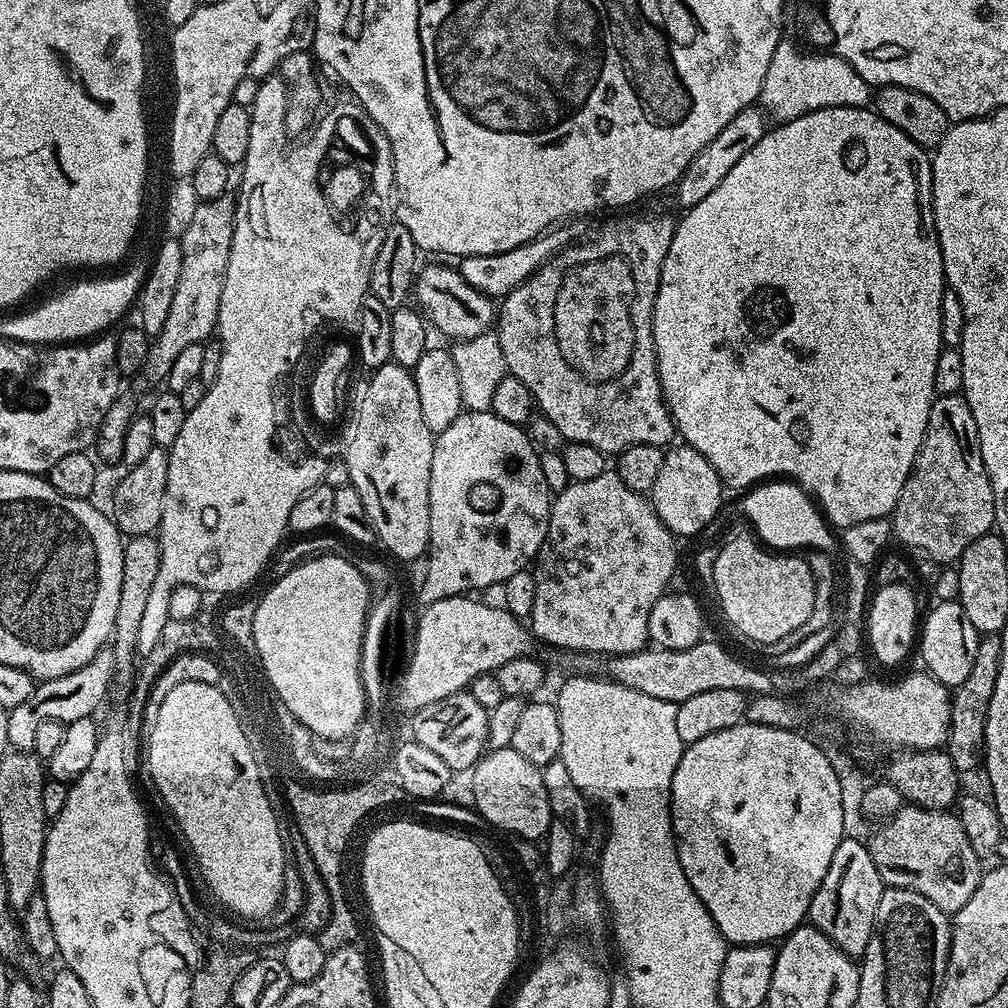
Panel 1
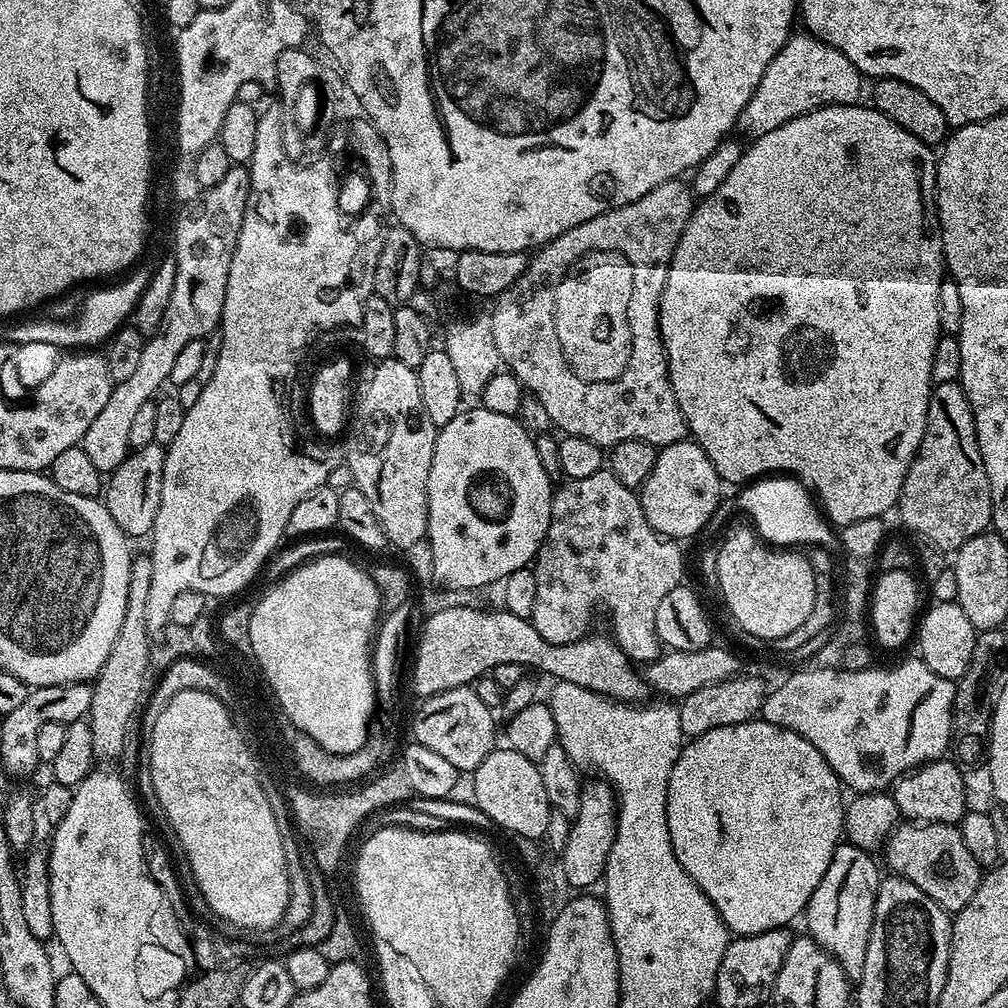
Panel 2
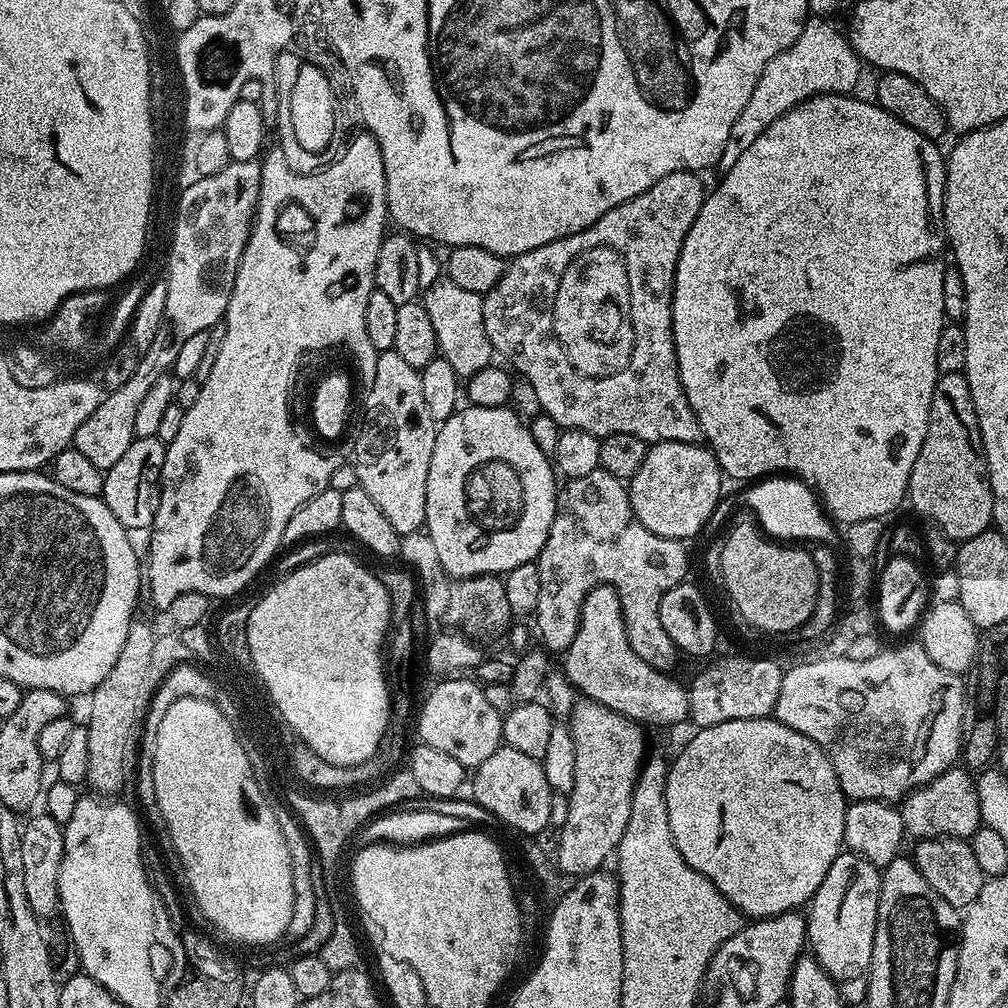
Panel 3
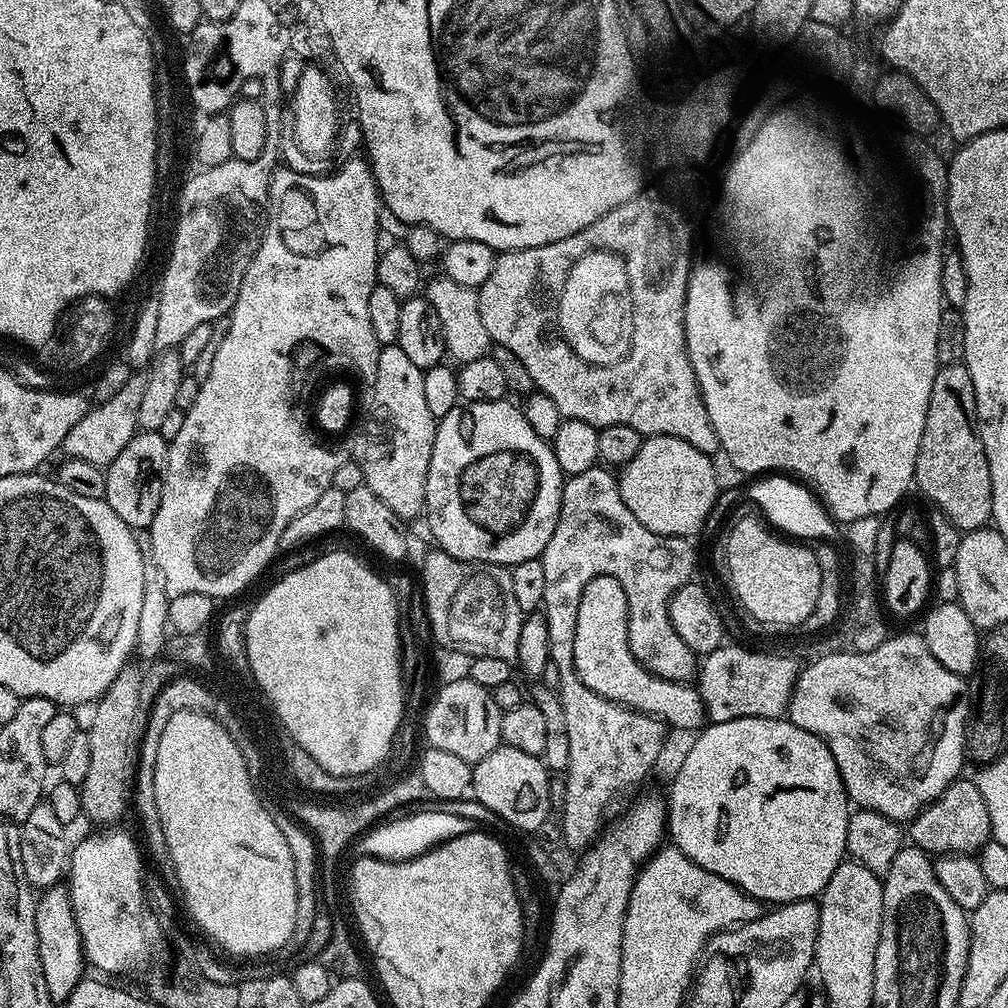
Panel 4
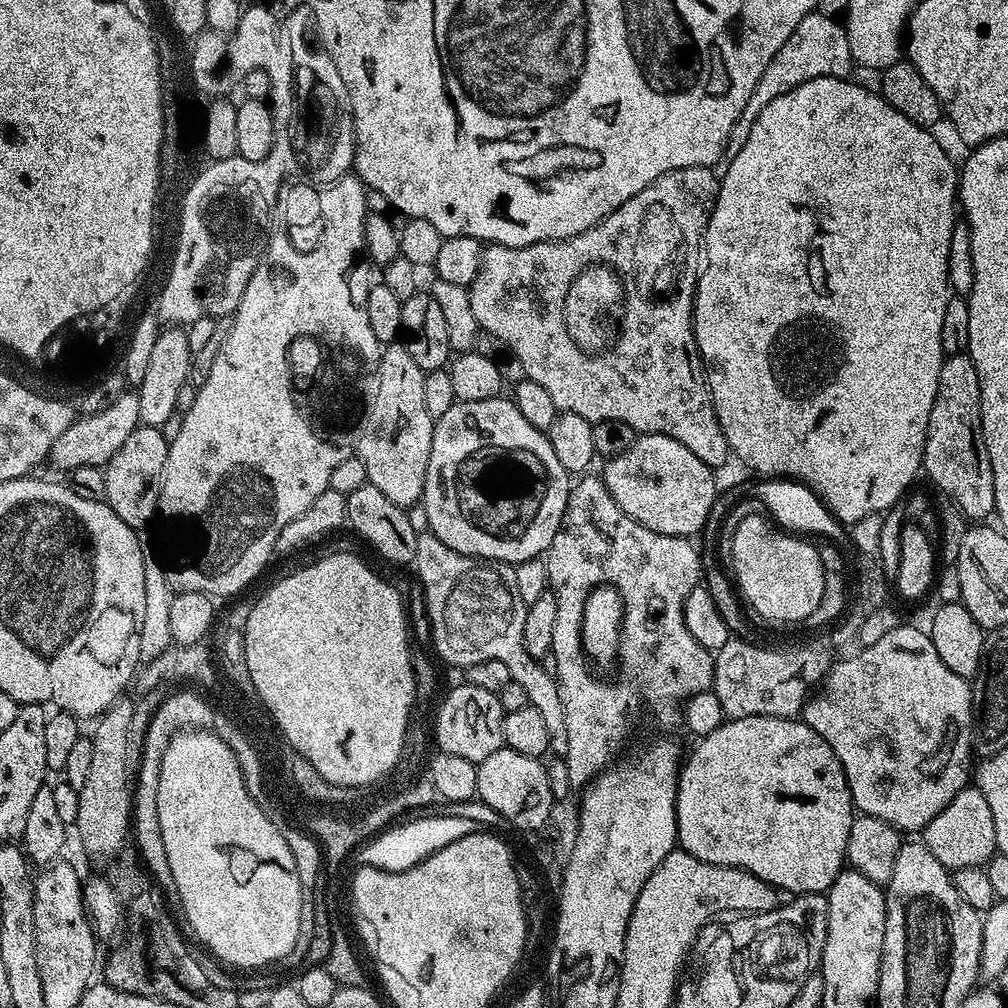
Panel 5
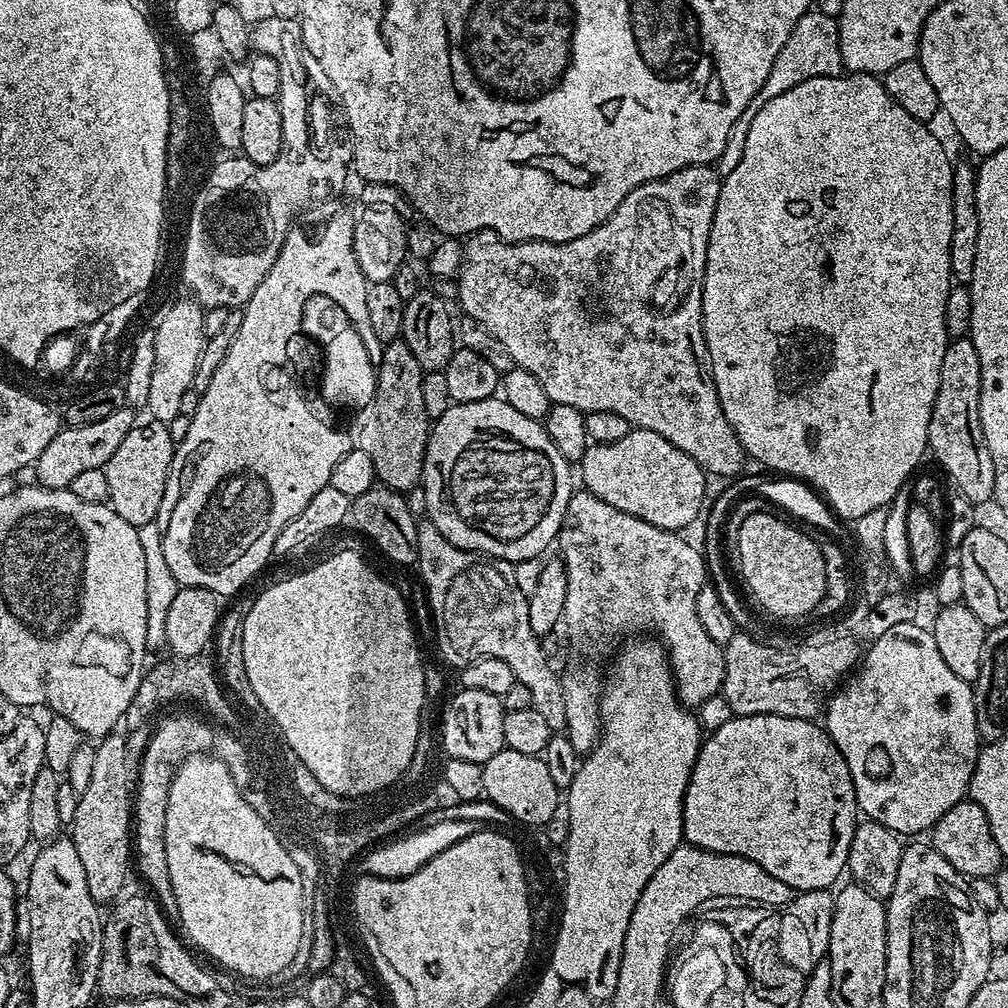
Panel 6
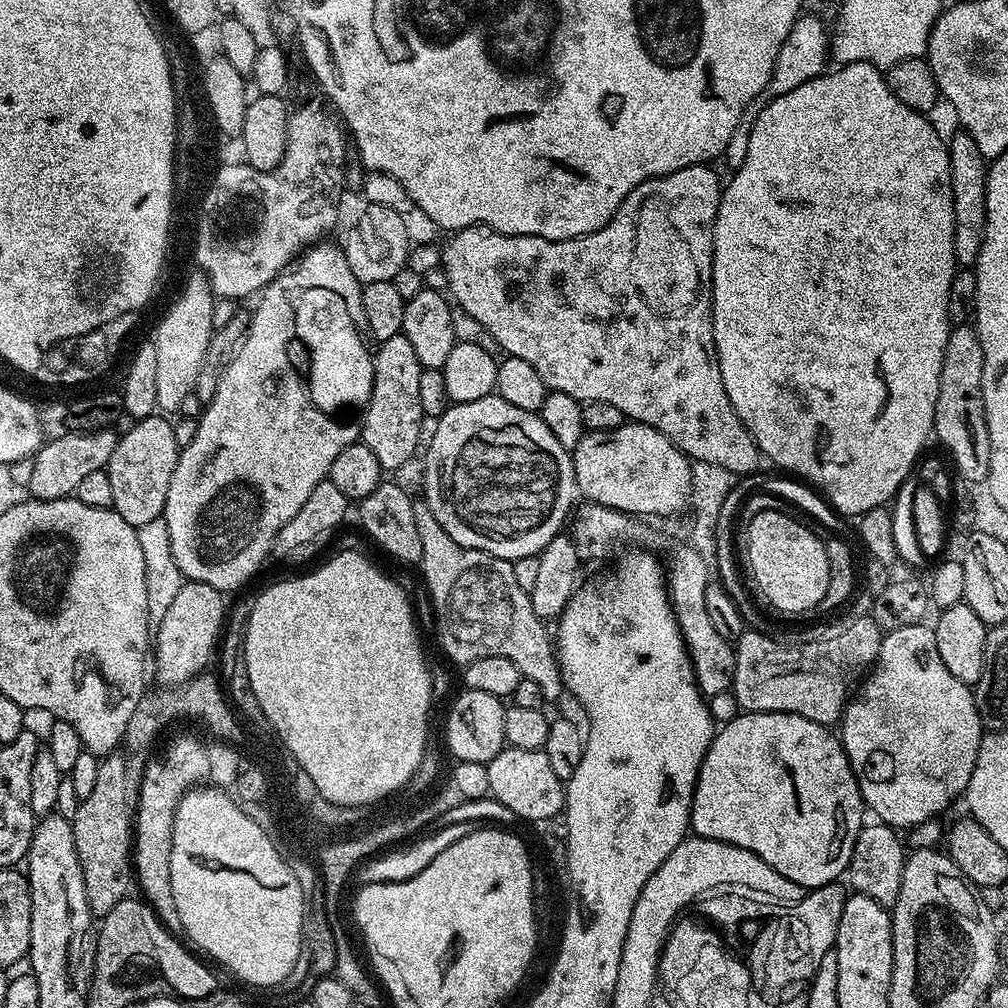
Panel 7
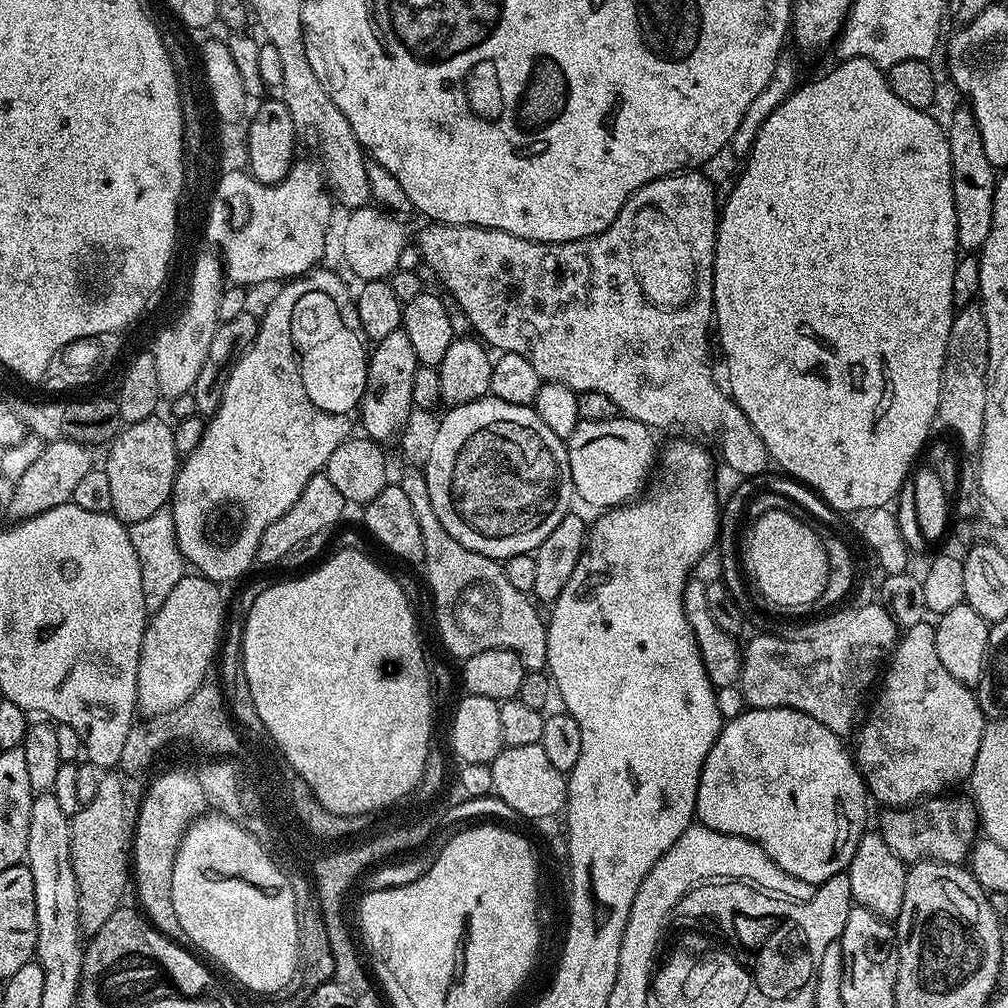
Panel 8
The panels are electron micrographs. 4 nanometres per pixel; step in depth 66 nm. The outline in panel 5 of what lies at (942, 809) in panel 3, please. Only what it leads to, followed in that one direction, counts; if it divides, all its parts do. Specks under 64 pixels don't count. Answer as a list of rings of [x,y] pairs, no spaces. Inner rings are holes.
[[[964,788],[922,830],[922,843],[942,862],[942,866],[949,870],[957,868],[984,868],[993,856],[997,855],[998,849],[994,838],[994,814],[990,814],[990,805],[986,798],[975,788]]]

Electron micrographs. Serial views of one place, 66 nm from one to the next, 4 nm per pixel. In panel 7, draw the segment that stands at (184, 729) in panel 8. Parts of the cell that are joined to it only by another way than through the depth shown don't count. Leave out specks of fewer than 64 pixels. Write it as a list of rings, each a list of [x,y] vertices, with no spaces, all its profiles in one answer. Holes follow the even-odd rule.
[[[210,672],[199,673],[181,685],[156,688],[145,691],[130,714],[123,739],[126,748],[128,746],[134,750],[142,750],[148,747],[168,724],[182,718],[206,720],[215,735],[213,737],[223,743],[238,744],[243,741],[244,730],[241,730],[237,718],[228,706],[219,682]]]

